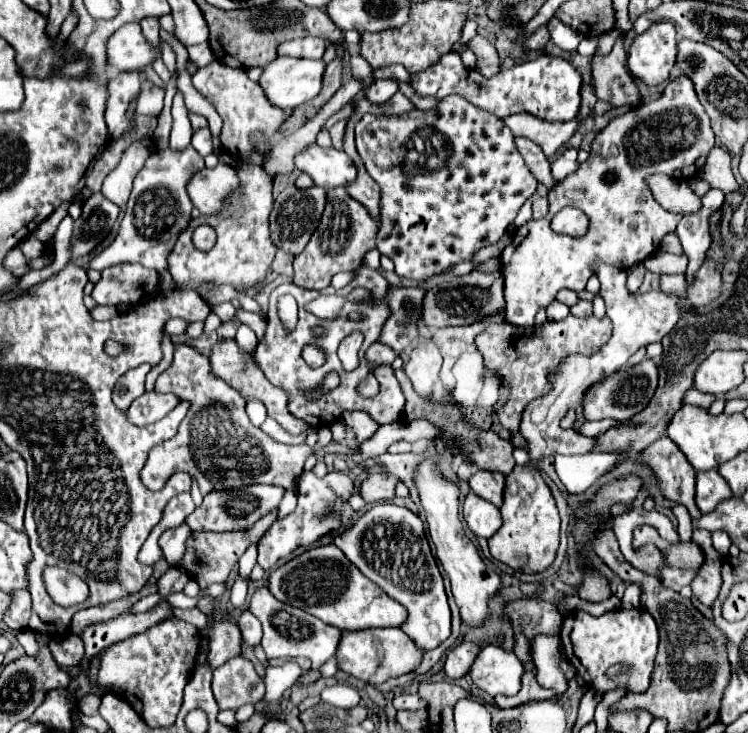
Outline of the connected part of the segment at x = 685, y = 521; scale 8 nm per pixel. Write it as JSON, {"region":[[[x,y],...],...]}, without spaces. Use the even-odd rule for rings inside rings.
{"region":[[[677,505],[677,507],[673,507],[673,513],[679,521],[679,535],[683,535],[683,537],[691,535],[691,515],[689,515],[689,511],[683,505]]]}

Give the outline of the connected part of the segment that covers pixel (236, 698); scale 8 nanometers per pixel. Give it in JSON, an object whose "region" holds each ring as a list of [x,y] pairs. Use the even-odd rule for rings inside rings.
{"region":[[[237,655],[213,673],[213,695],[219,709],[237,709],[245,703],[255,705],[261,701],[265,685],[255,673],[253,663],[243,655]]]}

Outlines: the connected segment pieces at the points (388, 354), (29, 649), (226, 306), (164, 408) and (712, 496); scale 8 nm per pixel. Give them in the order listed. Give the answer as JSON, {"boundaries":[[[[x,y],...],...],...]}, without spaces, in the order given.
{"boundaries":[[[[373,343],[369,349],[367,349],[367,359],[371,361],[371,363],[393,363],[393,359],[395,359],[397,355],[395,355],[395,351],[389,347],[389,345],[383,345],[383,343]]],[[[29,628],[21,630],[16,635],[17,640],[24,648],[29,656],[36,656],[39,650],[38,644],[35,640],[35,632]]],[[[219,303],[219,305],[217,305],[217,307],[213,307],[211,311],[213,311],[213,313],[217,313],[217,317],[221,319],[221,323],[231,321],[231,319],[233,319],[233,315],[235,315],[235,307],[233,307],[231,303]]],[[[149,391],[131,403],[127,415],[135,425],[143,427],[143,425],[149,425],[149,423],[165,417],[171,409],[175,409],[177,403],[179,403],[179,397],[175,397],[173,393]]],[[[717,469],[711,473],[697,473],[697,507],[701,513],[713,511],[719,503],[731,499],[731,489],[727,489],[727,483],[723,477],[719,477]]]]}

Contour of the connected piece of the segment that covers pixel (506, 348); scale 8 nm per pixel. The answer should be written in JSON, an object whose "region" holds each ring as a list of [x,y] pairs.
{"region":[[[569,315],[563,321],[545,321],[543,325],[533,325],[533,327],[515,327],[515,325],[507,323],[507,321],[491,323],[483,333],[479,333],[475,337],[475,345],[481,351],[481,355],[485,357],[485,365],[491,371],[491,375],[499,381],[499,385],[509,385],[509,399],[497,411],[501,427],[505,427],[511,435],[517,433],[519,431],[519,423],[521,423],[521,413],[525,411],[529,401],[531,399],[539,399],[539,397],[543,397],[543,395],[547,395],[551,391],[549,375],[561,365],[561,361],[565,357],[569,357],[569,355],[575,355],[575,353],[593,355],[609,341],[609,337],[611,337],[611,323],[609,323],[607,317],[601,321],[601,319],[595,319],[595,317],[579,319],[579,317]]]}

